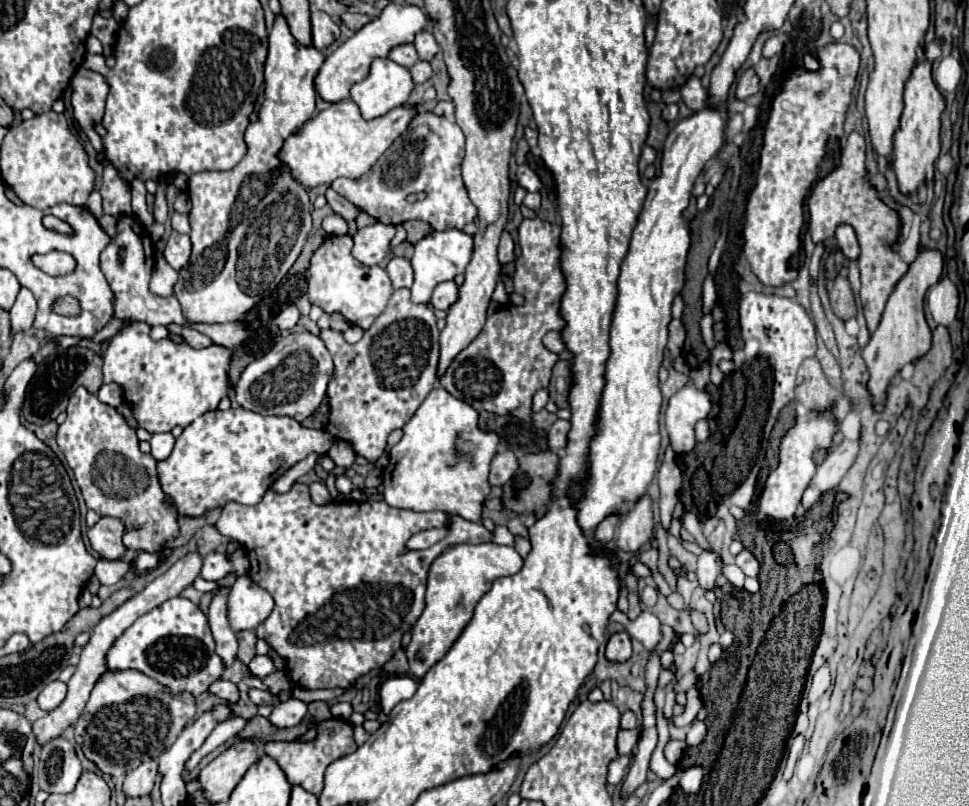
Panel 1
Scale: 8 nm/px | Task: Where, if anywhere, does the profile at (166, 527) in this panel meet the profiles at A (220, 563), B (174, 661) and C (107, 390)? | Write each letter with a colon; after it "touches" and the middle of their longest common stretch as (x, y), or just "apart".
A: apart
B: apart
C: touches (104, 402)

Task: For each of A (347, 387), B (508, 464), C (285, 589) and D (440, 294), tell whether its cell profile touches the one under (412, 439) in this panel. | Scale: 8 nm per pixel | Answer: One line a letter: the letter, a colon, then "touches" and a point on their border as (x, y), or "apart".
A: touches (418, 407)
B: touches (489, 469)
C: touches (428, 511)
D: apart

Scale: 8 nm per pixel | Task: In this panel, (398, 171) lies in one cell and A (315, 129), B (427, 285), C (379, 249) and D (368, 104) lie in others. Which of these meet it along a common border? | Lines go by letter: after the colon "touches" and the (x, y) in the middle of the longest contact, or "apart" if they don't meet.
A: touches (380, 156)
B: touches (448, 227)
C: touches (386, 223)
D: apart

